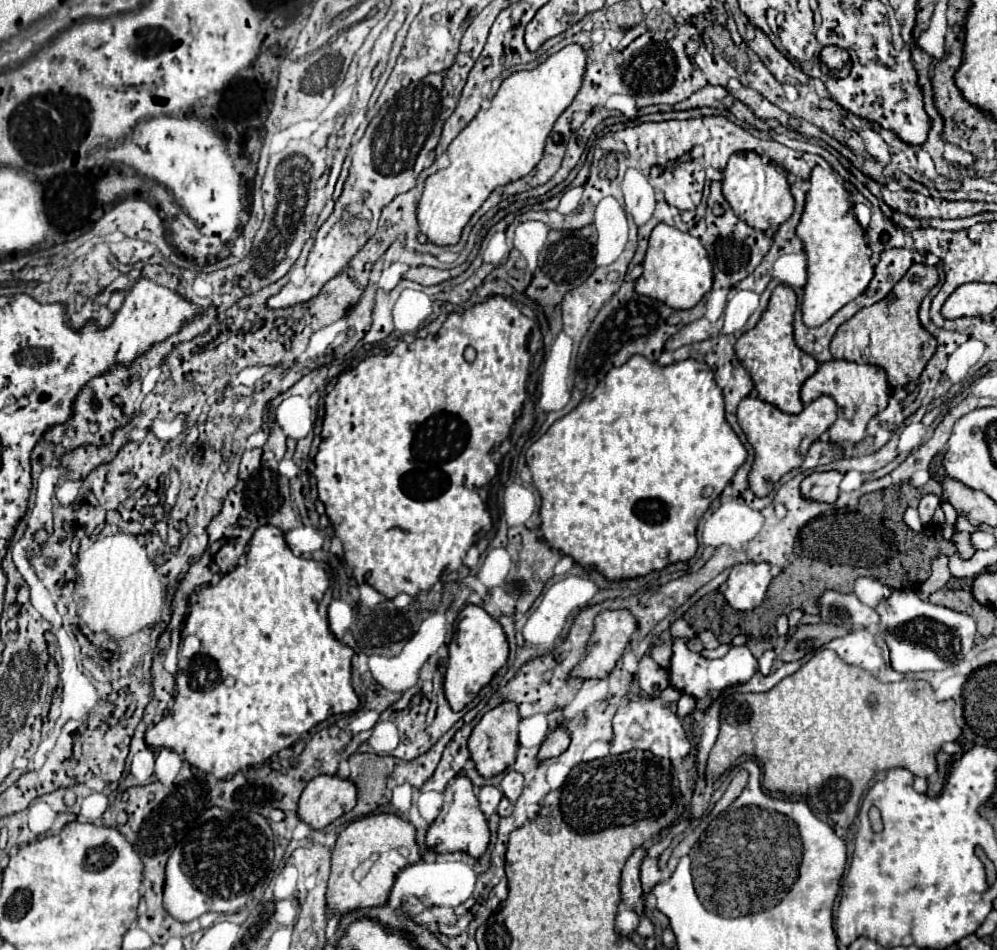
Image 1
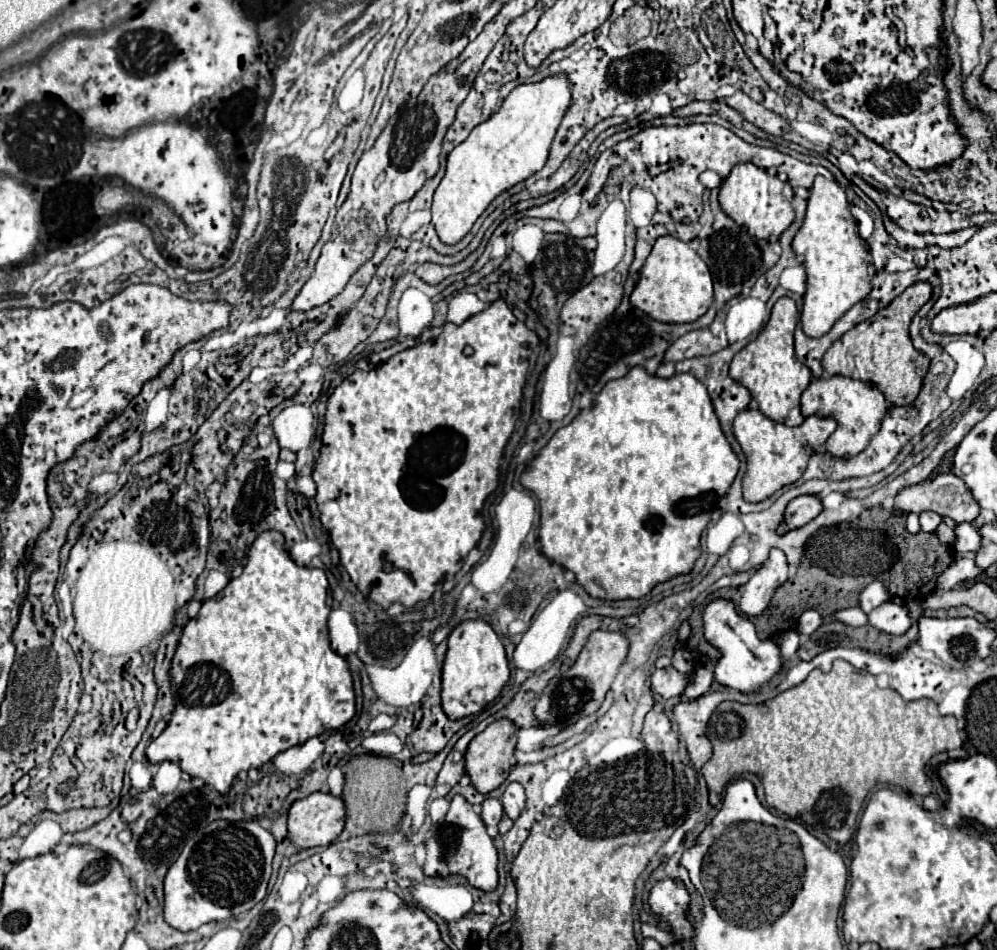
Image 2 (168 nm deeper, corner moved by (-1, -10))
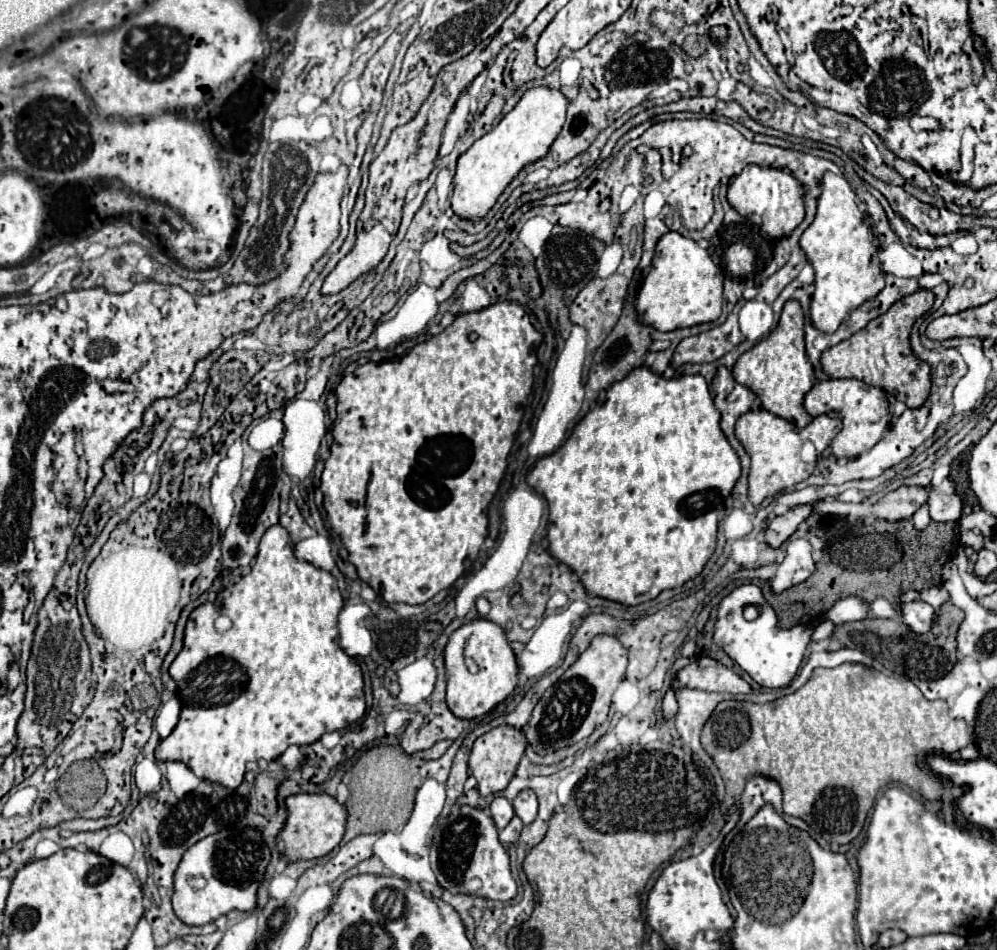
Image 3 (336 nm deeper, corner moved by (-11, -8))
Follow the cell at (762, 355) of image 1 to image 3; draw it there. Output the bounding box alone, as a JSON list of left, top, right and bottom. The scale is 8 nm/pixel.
[733,300,815,428]

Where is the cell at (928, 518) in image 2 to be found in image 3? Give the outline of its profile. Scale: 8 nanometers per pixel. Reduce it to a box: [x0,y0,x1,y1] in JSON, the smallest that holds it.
[927,478,963,522]

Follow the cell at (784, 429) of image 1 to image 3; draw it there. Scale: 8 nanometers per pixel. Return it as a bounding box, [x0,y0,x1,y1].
[735,410,841,506]

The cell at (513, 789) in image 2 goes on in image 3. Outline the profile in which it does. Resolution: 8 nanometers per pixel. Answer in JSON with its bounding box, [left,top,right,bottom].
[513,790,537,824]

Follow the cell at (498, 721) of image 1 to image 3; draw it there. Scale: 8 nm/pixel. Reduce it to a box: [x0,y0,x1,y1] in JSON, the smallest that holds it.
[469,726,527,796]

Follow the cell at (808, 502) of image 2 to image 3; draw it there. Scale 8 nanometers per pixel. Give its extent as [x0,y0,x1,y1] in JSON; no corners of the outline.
[765,504,811,548]

